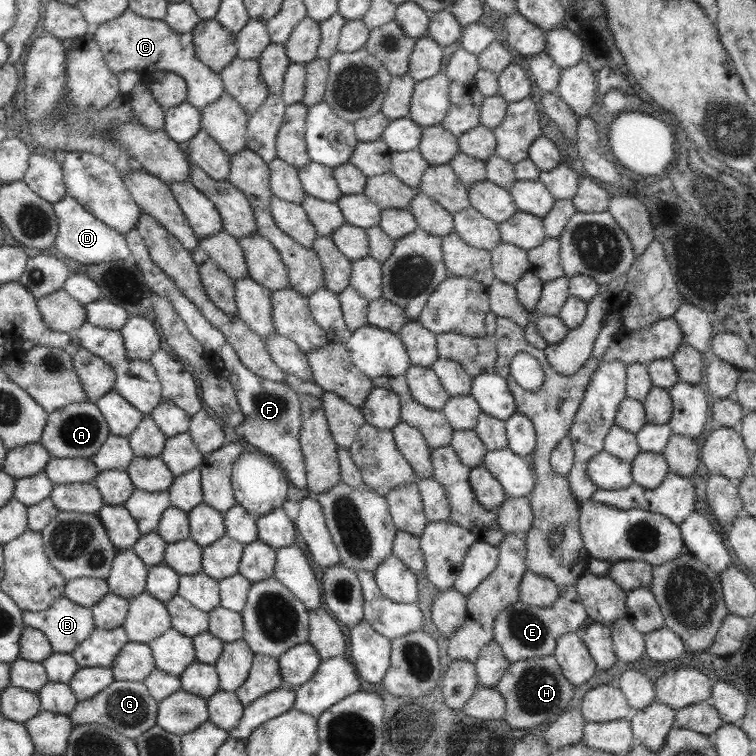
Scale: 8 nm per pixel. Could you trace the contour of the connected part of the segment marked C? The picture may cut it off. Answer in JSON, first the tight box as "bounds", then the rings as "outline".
{"bounds":[93,8,226,112],"outline":[[[130,8],[119,18],[93,28],[94,37],[102,48],[107,66],[116,74],[134,70],[147,74],[149,70],[174,71],[182,76],[189,86],[187,103],[191,103],[201,112],[207,105],[219,100],[226,92],[221,73],[207,66],[196,54],[194,34],[173,30],[164,20],[145,18],[135,14]]]}

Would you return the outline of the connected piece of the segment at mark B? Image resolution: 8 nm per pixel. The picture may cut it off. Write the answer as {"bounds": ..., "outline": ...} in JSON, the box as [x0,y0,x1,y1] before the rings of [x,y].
{"bounds":[24,595,96,653],"outline":[[[63,595],[49,609],[24,611],[26,626],[42,630],[50,639],[54,652],[72,653],[96,629],[92,607],[81,606]]]}

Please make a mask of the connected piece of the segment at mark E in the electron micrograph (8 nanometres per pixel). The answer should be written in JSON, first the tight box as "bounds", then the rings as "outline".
{"bounds":[494,588,589,663],"outline":[[[573,588],[561,592],[559,602],[555,602],[555,606],[531,606],[518,600],[497,617],[494,640],[503,647],[503,654],[506,654],[507,660],[511,663],[552,655],[562,634],[579,633],[589,621],[579,600]]]}

